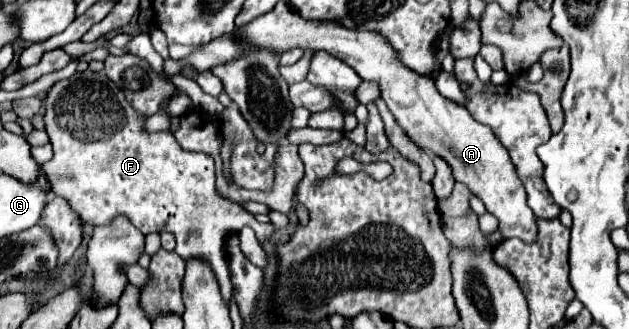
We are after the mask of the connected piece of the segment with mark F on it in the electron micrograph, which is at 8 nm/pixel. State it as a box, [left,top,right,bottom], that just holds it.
[43,69,253,301]

